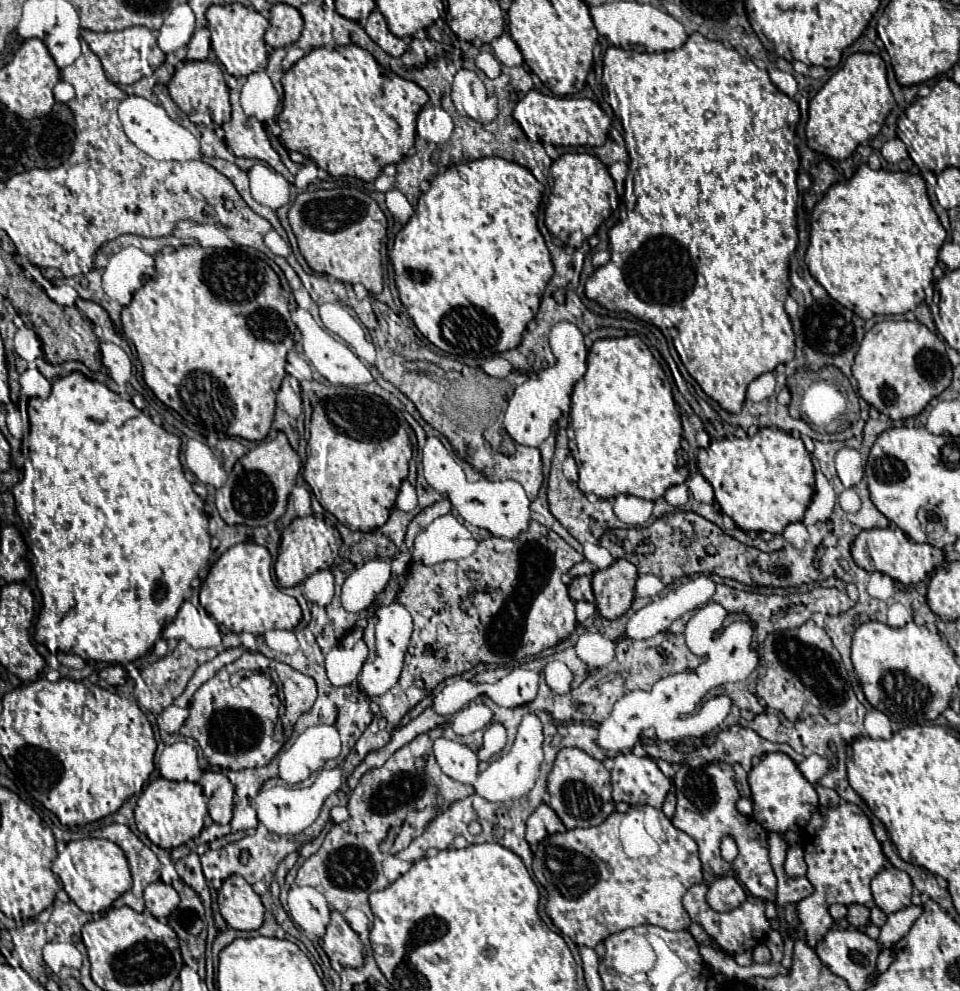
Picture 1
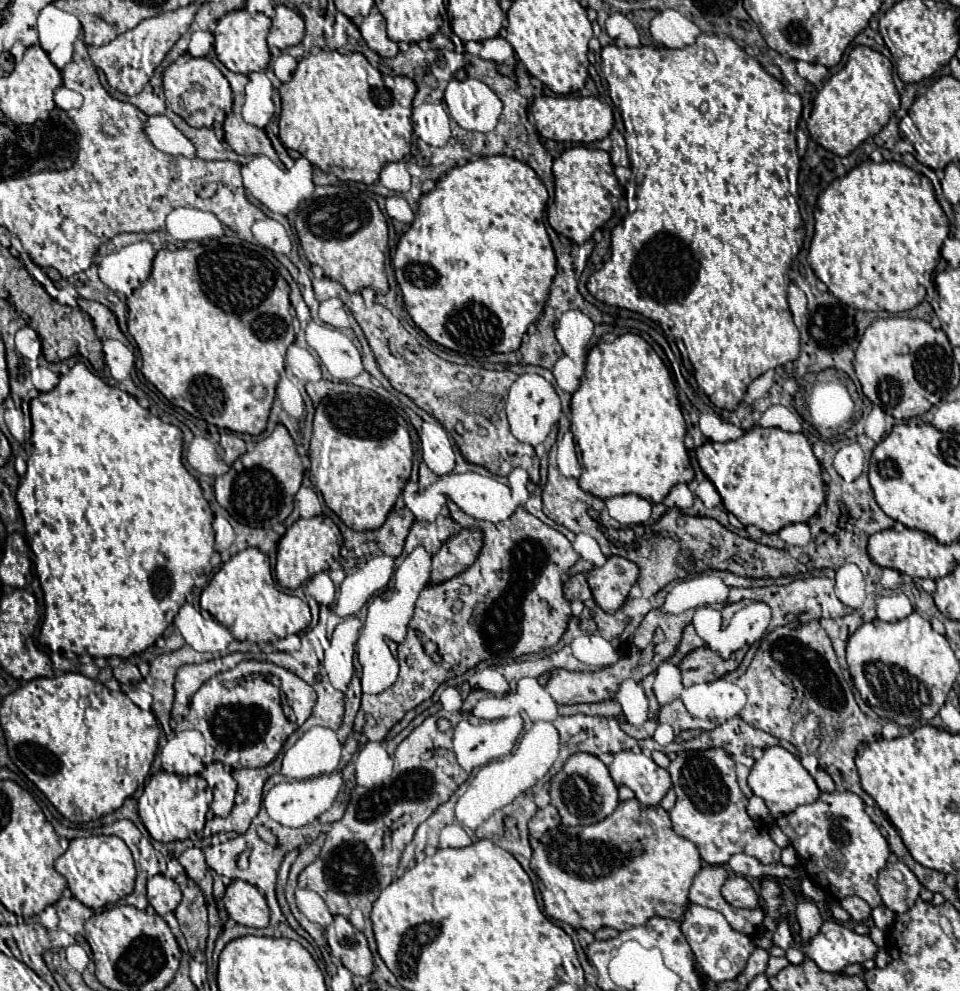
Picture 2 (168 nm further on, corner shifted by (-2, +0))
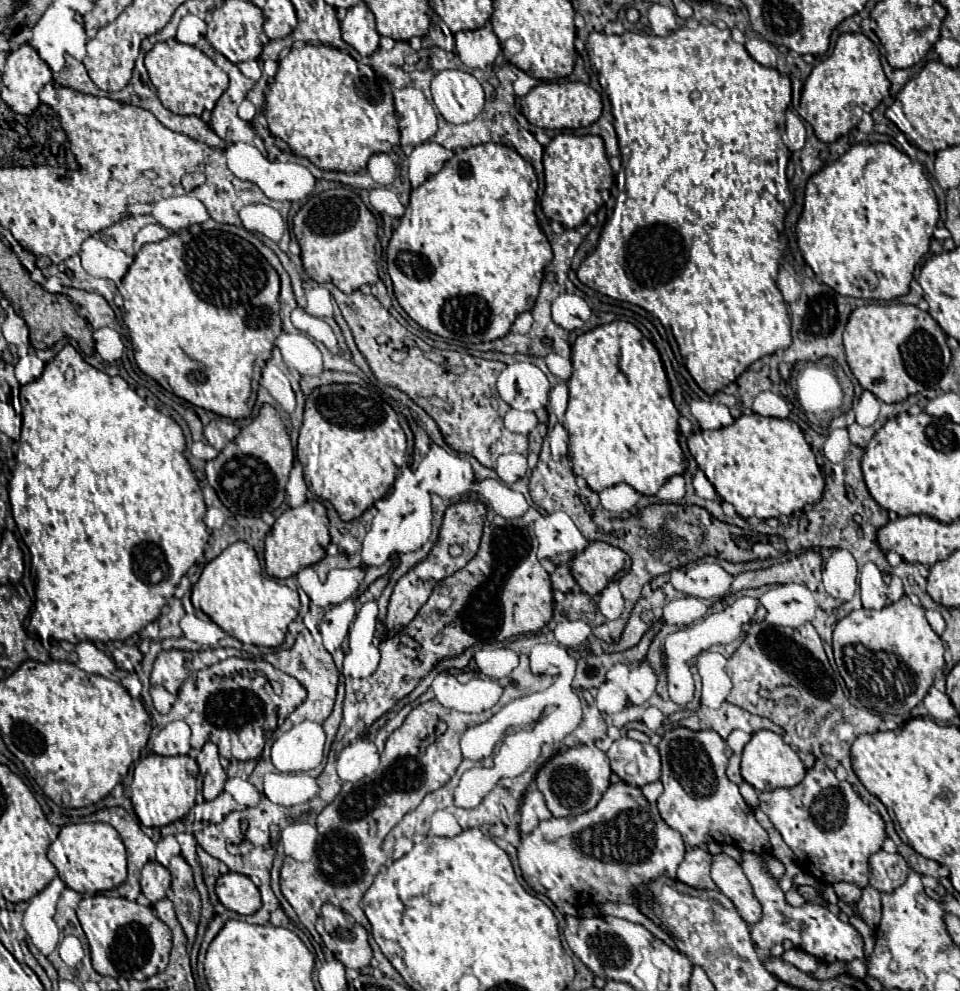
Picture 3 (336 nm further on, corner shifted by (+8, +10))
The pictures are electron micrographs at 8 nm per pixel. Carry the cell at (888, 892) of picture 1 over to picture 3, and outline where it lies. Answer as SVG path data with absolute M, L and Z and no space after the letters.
M884 850L870 856L870 886L880 892L894 892L906 882L908 864L900 854L888 854Z

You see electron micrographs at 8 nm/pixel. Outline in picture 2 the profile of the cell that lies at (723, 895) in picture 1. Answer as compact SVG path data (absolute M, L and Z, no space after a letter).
M732 874L724 886L722 886L722 896L726 902L730 902L732 906L738 906L738 908L748 908L748 910L754 910L760 906L758 902L758 894L756 890L752 888L752 884L744 878L744 876L738 876L738 874Z

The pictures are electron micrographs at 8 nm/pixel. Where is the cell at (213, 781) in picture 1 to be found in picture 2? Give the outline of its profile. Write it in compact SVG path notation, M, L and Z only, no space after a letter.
M213 762L206 766L202 777L208 782L209 788L214 790L214 800L210 804L212 812L216 816L228 816L234 806L234 794L236 794L236 782L234 778L224 770L223 764Z

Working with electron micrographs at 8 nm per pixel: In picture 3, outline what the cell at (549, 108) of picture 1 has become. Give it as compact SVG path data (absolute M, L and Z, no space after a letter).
M540 82L520 100L520 106L530 124L550 130L584 128L594 124L602 114L600 94L584 82Z

